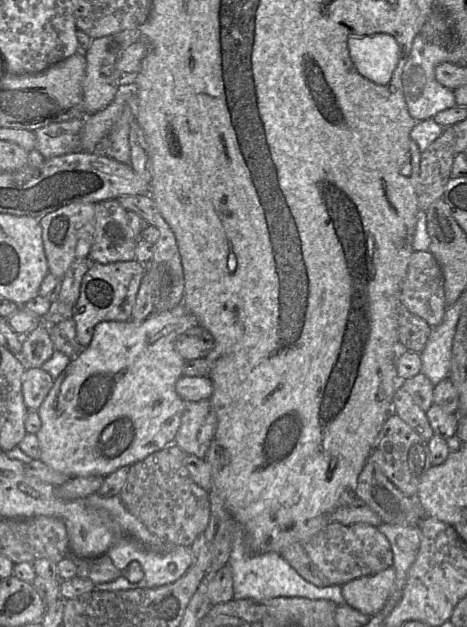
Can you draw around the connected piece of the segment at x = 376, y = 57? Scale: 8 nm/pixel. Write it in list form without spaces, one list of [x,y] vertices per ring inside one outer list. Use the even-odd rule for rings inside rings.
[[[386,33],[350,36],[347,46],[357,72],[378,84],[387,84],[394,73],[399,57],[396,39]]]

